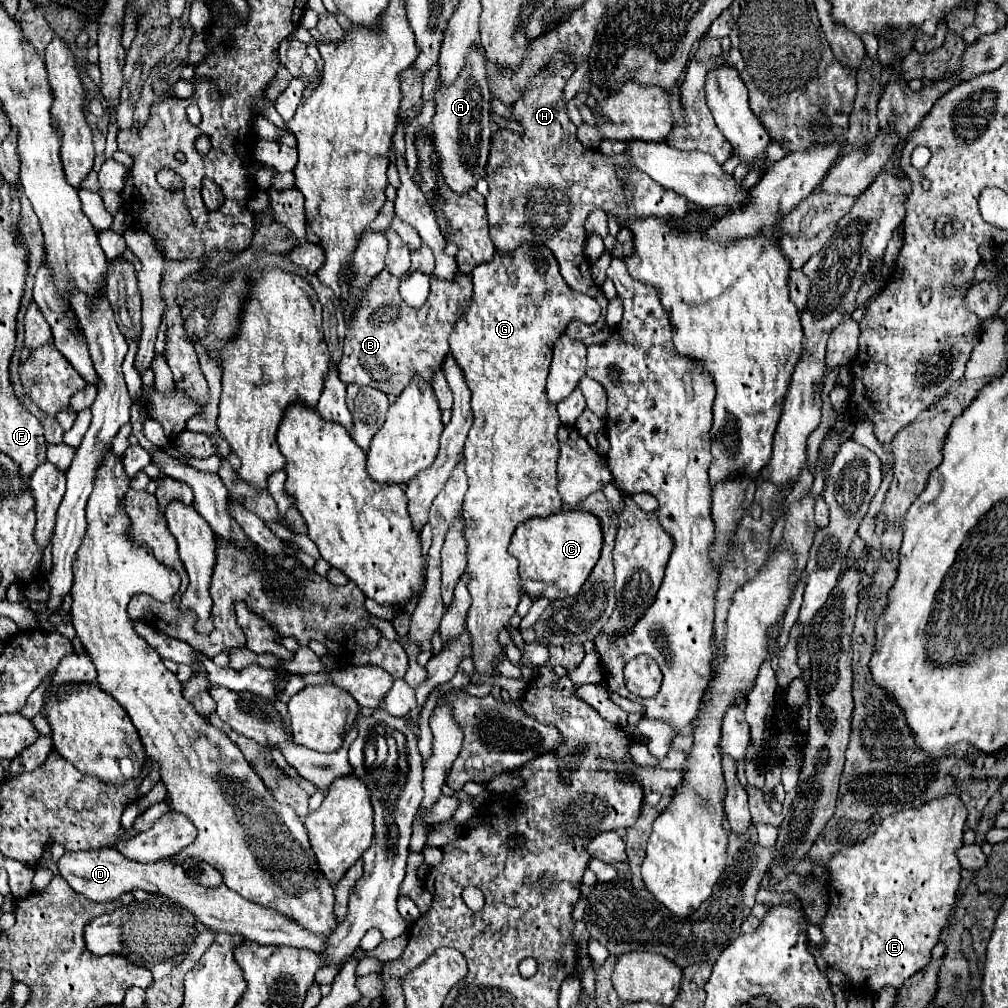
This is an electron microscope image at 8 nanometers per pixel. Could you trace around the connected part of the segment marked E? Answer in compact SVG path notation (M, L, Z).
M955 796L937 798L915 810L901 810L885 818L877 832L865 842L837 852L827 862L829 872L829 908L821 920L825 944L819 948L831 970L847 976L851 990L877 994L885 986L901 990L903 982L919 972L931 960L931 950L949 926L961 882L961 864L955 852L963 846L963 826L967 810Z

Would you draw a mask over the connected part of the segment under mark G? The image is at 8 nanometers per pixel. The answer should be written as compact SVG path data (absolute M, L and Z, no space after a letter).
M523 242L513 256L495 252L491 262L479 264L473 272L473 300L465 318L461 318L449 338L451 354L465 372L467 386L473 394L473 426L465 442L465 474L469 480L467 494L463 498L461 518L465 520L465 540L467 540L467 572L469 572L469 594L473 604L467 614L467 628L473 636L473 660L479 674L493 674L493 668L503 654L497 642L497 632L515 614L521 580L517 572L517 560L507 552L515 528L535 516L549 516L563 508L557 496L557 458L559 442L557 428L561 426L555 404L549 402L545 392L545 380L549 374L551 352L555 340L565 332L567 324L575 318L581 322L597 322L601 308L591 296L573 292L563 276L559 274L559 264L547 246Z

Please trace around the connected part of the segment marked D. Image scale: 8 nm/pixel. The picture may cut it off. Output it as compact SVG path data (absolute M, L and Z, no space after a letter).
M103 848L101 852L65 852L59 860L59 872L69 882L69 886L87 896L93 902L105 902L115 900L125 892L131 892L135 888L141 888L145 892L163 894L169 896L173 902L185 906L193 912L193 916L205 924L207 928L215 932L227 932L227 934L239 934L247 940L253 940L257 944L277 944L277 946L297 946L297 948L309 948L313 952L325 952L325 946L329 946L327 936L311 934L297 922L289 920L287 916L279 914L273 908L265 908L261 904L255 904L237 892L229 890L225 884L207 888L199 882L193 882L181 868L181 864L173 862L171 858L157 860L153 864L141 864L127 860L121 852L113 848Z

